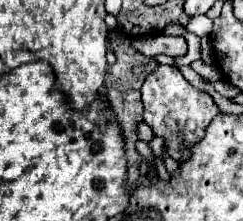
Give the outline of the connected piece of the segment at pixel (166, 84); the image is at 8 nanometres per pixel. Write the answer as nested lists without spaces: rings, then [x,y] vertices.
[[[158,64],[142,84],[142,104],[144,104],[144,122],[154,130],[156,136],[162,136],[168,144],[168,154],[182,162],[188,158],[188,152],[182,152],[186,146],[198,142],[210,124],[210,120],[220,112],[216,102],[202,90],[194,88],[178,68]]]

